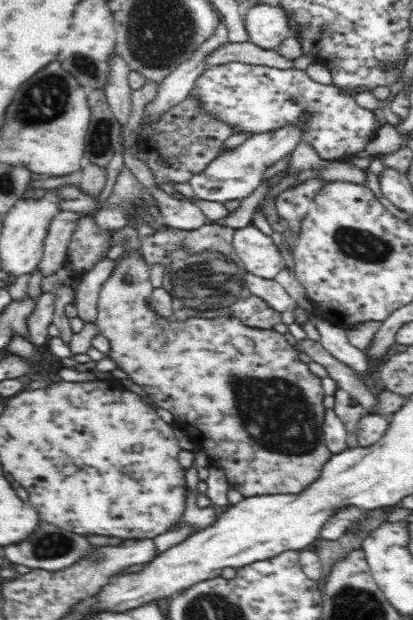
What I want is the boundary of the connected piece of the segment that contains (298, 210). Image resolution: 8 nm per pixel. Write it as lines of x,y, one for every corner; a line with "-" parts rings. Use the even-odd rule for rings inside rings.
310,179
304,185
282,193
278,197
278,203
276,203
282,219
286,219
298,231
298,223
302,221
307,209
311,207
311,203
316,199
317,193
324,185
326,182
320,183
320,180

